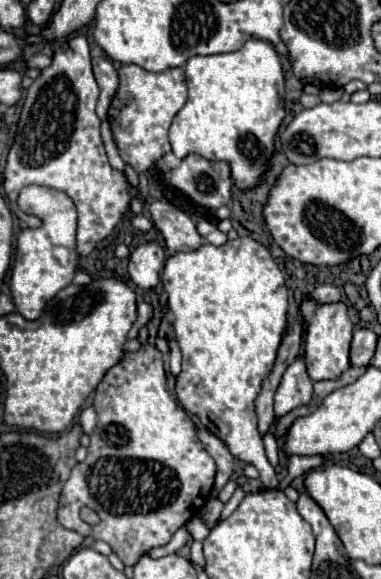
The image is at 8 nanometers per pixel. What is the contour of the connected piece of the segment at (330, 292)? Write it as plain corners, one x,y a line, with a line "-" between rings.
319,285
319,287
313,291
313,297
315,297
319,303
333,303
333,301
339,301
339,299
341,299
341,289
335,287
335,285

